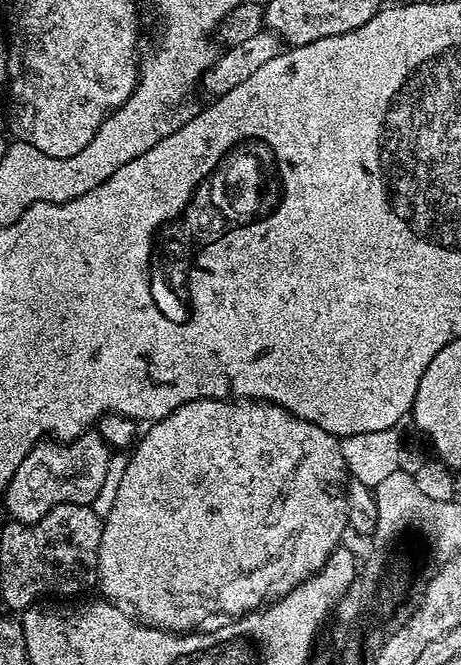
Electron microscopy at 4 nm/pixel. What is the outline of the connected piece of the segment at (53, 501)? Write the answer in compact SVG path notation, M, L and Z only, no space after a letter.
M99 431L83 432L77 440L61 442L45 438L35 444L22 458L18 470L8 481L8 489L2 494L4 508L17 524L33 524L59 504L92 505L102 481L106 478L106 466L110 449Z

